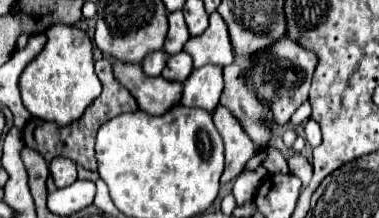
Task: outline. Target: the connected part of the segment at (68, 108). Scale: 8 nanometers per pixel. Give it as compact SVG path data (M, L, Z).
M55 24L53 28L47 28L45 36L47 42L41 54L27 64L19 78L19 90L25 108L33 116L65 126L77 120L91 100L101 94L101 82L93 70L93 46L85 30Z

